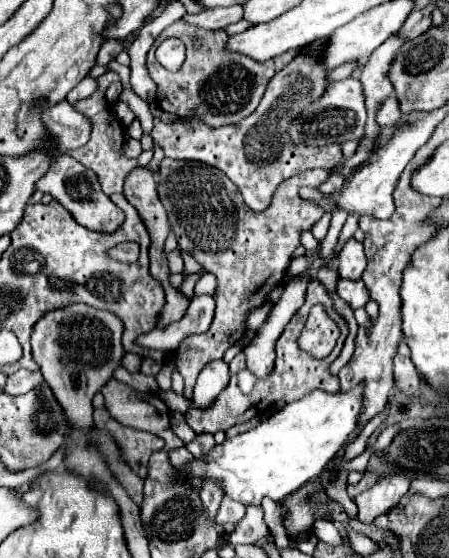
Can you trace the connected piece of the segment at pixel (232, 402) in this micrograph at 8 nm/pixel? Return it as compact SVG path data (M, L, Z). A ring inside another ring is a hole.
M313 279L313 281L309 283L309 287L307 287L307 299L305 299L303 307L293 315L293 319L287 323L285 331L281 333L281 337L279 337L279 341L277 341L277 359L275 359L273 371L271 371L265 379L257 379L257 383L255 383L255 387L253 387L253 391L251 391L249 395L241 393L241 389L237 387L237 373L243 371L243 369L247 369L247 365L245 365L245 353L239 351L239 353L233 357L233 361L229 363L231 381L229 381L227 389L217 397L217 401L211 403L211 409L199 409L195 403L191 403L191 407L187 409L185 419L187 419L189 427L191 427L195 433L227 431L231 425L237 425L239 421L251 419L251 417L267 411L269 407L273 407L273 405L275 405L277 401L281 401L281 399L283 399L283 401L293 401L293 399L297 399L297 397L305 397L307 393L311 393L311 391L315 391L315 389L323 389L323 391L327 391L327 393L337 393L337 391L339 391L339 379L329 373L329 365L337 359L337 355L339 355L339 351L341 351L341 347L343 347L345 337L347 337L347 323L333 311L333 303L331 303L331 299L329 299L329 295L327 295L327 289L321 285L321 281L319 281L319 279ZM315 303L321 303L321 305L325 307L327 315L329 315L329 317L339 325L339 329L341 329L339 347L335 347L333 353L331 353L331 357L327 357L325 361L311 357L309 353L305 353L303 349L299 349L299 343L297 343L299 333L301 333L303 327L305 327L307 313L309 313L309 309L311 309Z

